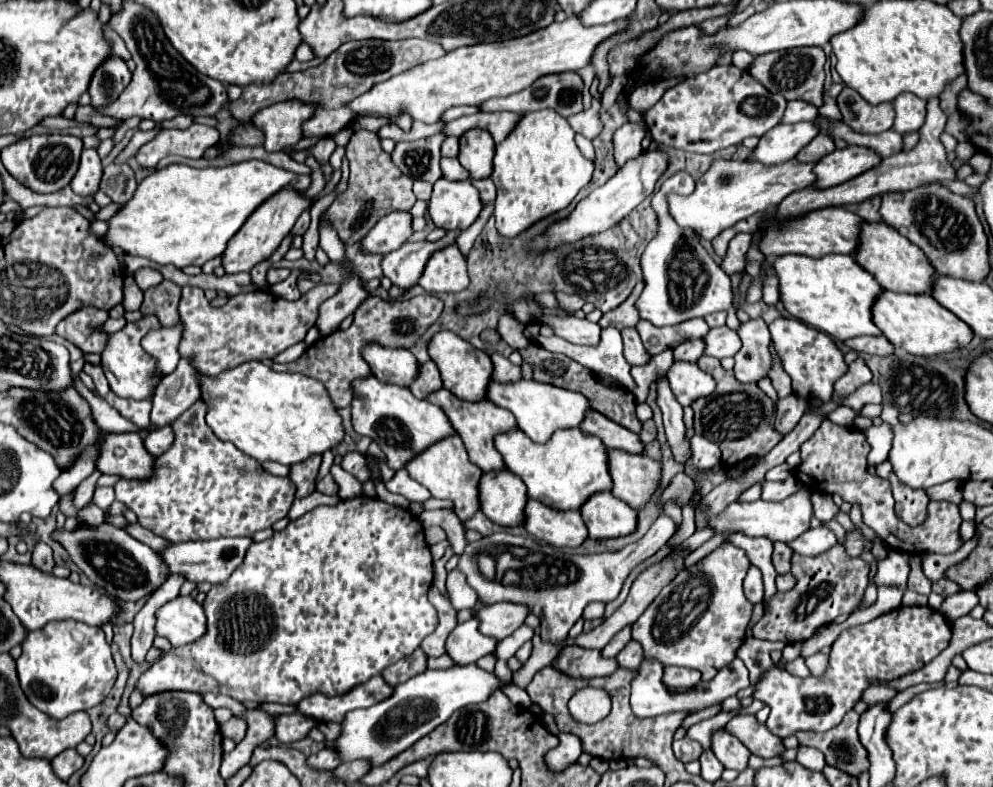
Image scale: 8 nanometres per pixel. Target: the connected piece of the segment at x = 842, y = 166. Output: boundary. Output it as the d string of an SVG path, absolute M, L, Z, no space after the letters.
M850 145L846 149L836 149L824 155L814 165L814 173L818 175L818 183L814 183L814 189L826 189L850 181L878 163L880 157L872 149L856 145Z

